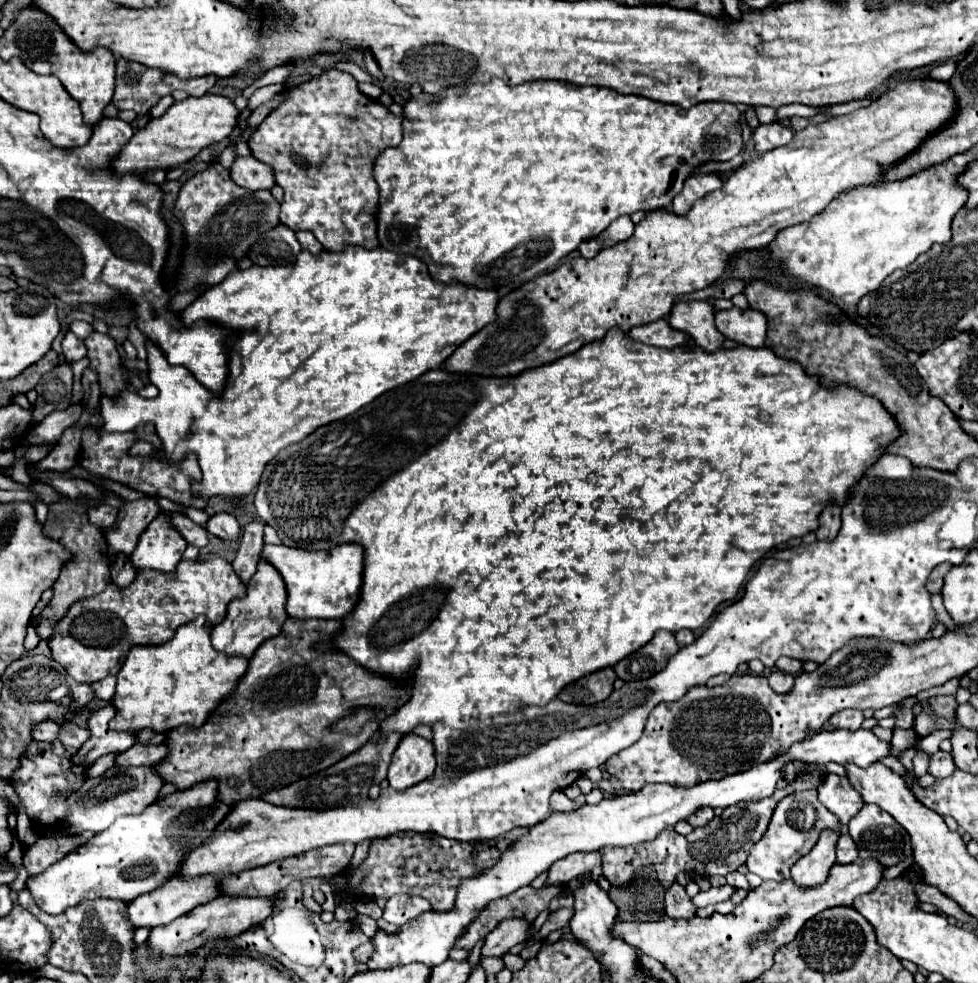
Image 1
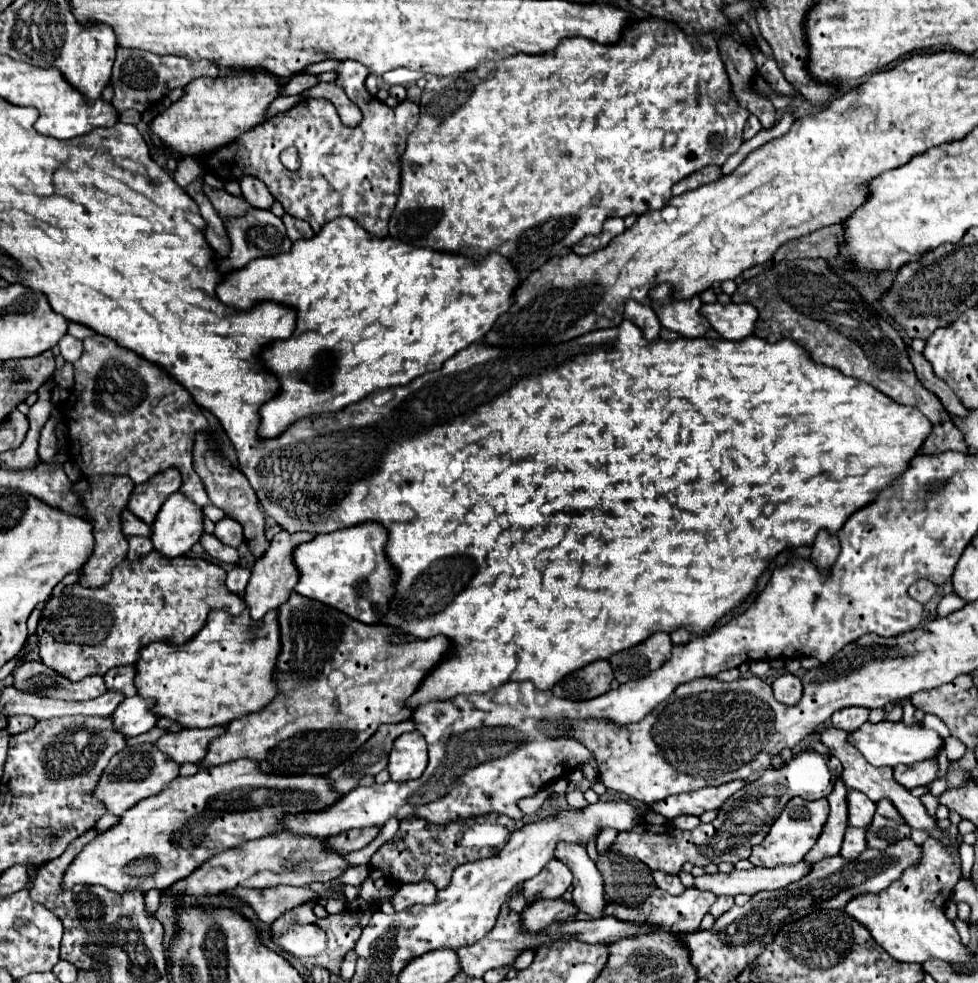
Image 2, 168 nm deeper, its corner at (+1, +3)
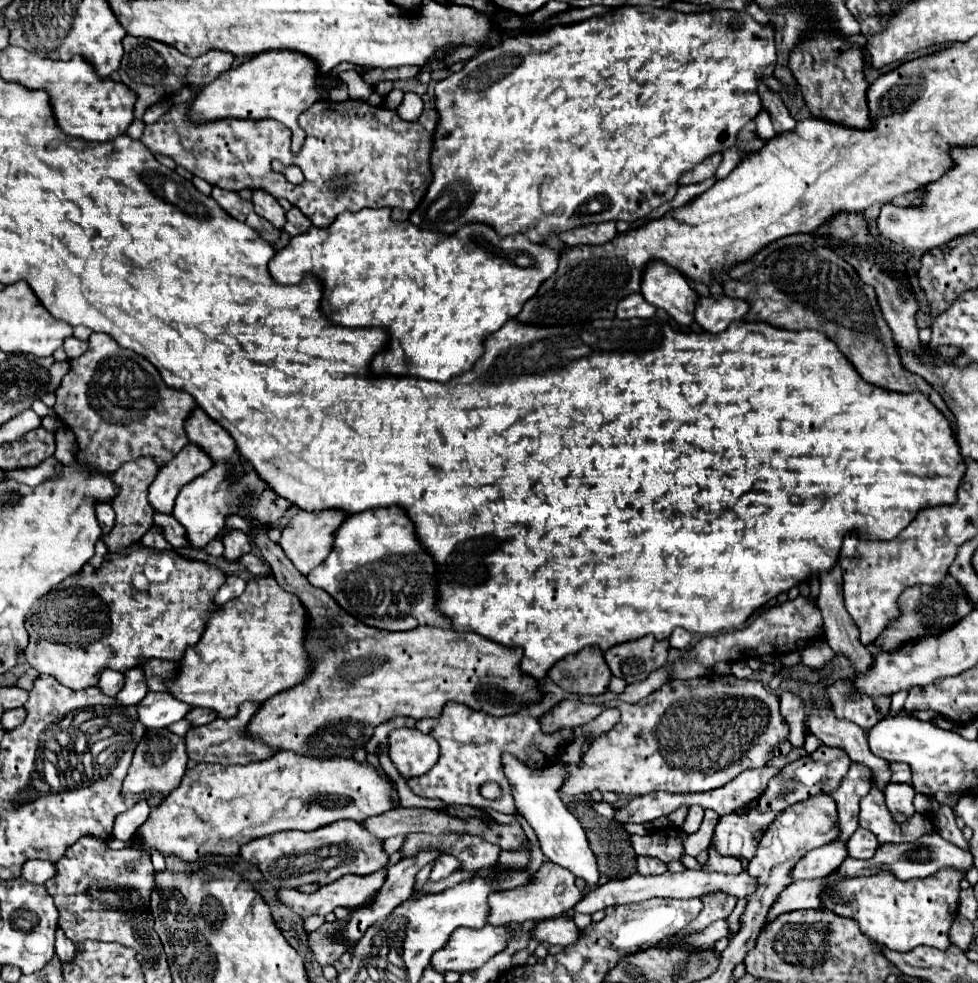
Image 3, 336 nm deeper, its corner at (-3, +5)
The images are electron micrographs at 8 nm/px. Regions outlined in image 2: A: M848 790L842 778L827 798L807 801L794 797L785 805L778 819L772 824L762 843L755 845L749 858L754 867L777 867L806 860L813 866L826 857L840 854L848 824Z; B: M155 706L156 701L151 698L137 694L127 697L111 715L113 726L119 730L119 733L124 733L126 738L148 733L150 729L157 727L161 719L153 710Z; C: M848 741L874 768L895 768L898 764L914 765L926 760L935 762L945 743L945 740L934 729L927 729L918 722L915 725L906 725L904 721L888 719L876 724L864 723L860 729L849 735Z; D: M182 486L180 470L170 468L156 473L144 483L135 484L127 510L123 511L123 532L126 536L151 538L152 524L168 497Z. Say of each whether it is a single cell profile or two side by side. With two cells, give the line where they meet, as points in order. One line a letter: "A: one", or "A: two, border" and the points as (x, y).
A: two, border (827, 798), (827, 819), (819, 837), (803, 857), (804, 859)
B: one
C: one
D: two, border (127, 510), (139, 517), (151, 524)

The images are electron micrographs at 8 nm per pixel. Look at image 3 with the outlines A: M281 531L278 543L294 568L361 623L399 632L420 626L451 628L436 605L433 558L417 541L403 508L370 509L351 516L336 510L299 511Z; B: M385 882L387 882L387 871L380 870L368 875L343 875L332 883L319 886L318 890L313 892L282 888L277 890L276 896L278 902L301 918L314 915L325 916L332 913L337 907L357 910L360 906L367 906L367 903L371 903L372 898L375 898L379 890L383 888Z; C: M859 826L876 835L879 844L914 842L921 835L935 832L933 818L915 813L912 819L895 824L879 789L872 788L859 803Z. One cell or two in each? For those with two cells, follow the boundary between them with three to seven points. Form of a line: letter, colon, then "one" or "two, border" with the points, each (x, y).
A: two, border (347, 516), (332, 535), (329, 553), (307, 575)
B: one
C: one

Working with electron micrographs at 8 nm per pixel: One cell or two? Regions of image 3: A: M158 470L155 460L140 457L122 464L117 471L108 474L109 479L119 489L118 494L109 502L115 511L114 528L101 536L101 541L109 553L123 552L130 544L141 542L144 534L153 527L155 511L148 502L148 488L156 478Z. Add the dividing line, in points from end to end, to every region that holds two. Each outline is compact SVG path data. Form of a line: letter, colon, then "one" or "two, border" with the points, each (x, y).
A: one

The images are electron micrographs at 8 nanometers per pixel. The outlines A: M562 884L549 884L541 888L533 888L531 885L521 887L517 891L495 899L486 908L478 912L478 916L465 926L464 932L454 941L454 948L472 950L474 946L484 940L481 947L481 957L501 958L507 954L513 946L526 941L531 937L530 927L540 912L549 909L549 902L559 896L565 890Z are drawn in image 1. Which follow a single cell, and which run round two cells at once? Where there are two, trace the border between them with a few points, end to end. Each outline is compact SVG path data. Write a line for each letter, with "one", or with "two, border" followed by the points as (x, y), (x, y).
A: two, border (530, 923), (522, 918), (505, 918), (484, 939)

